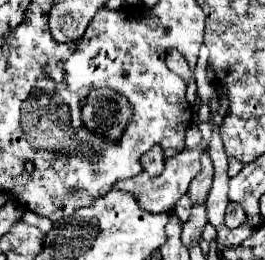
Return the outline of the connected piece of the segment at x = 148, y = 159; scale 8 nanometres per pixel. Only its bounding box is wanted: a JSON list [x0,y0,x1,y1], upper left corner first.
[142,146,164,174]

